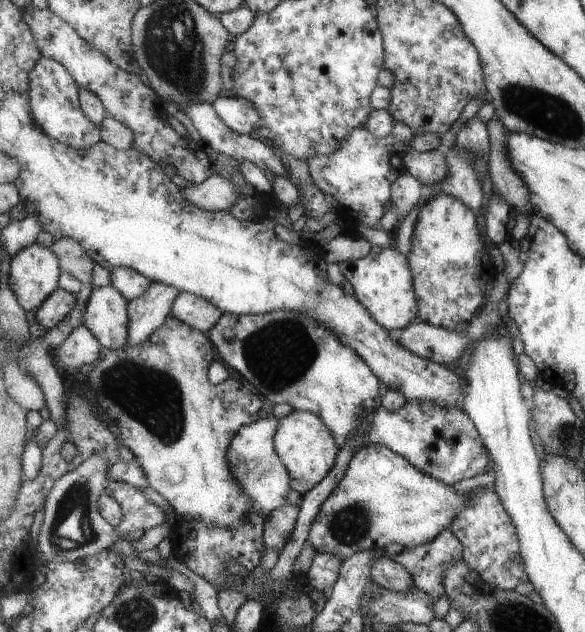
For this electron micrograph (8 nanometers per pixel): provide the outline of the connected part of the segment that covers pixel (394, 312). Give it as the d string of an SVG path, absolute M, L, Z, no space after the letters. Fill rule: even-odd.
M374 245L368 256L342 261L339 266L343 276L354 288L354 296L384 328L398 333L412 325L412 320L419 316L419 298L409 258L397 248Z

